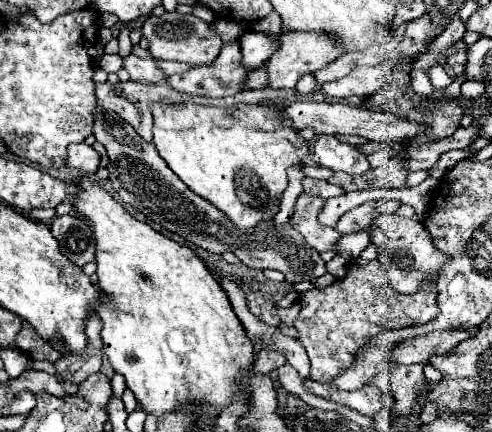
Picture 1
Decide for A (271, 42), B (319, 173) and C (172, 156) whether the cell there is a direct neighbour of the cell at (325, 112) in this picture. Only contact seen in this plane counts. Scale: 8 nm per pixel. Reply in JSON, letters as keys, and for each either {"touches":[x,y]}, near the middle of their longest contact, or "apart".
{"A":"apart","B":"apart","C":{"touches":[288,119]}}

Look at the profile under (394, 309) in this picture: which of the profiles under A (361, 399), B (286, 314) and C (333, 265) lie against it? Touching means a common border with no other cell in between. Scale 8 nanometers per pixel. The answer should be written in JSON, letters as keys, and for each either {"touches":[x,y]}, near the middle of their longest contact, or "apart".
{"A":{"touches":[319,381]},"B":{"touches":[299,311]},"C":{"touches":[345,274]}}

